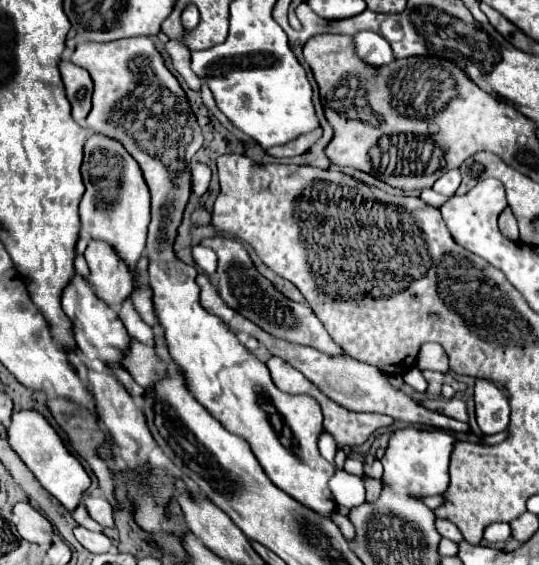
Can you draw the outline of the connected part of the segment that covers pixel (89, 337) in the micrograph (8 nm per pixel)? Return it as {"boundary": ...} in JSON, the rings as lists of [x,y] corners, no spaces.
{"boundary":[[[73,274],[73,280],[63,290],[61,306],[63,306],[65,316],[73,324],[73,338],[75,338],[77,346],[89,360],[93,360],[93,358],[103,360],[103,362],[119,362],[121,360],[121,354],[129,344],[129,334],[127,334],[121,318],[117,316],[117,312],[113,308],[109,308],[107,304],[103,304],[93,294],[91,284],[81,274]]]}

